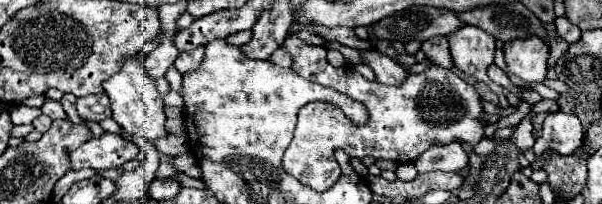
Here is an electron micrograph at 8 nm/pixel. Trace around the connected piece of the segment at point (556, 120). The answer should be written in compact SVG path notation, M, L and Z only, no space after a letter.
M563 111L549 113L543 121L541 133L541 139L537 139L533 145L537 157L541 157L541 153L547 149L553 149L561 155L571 155L583 143L581 121L575 115Z

